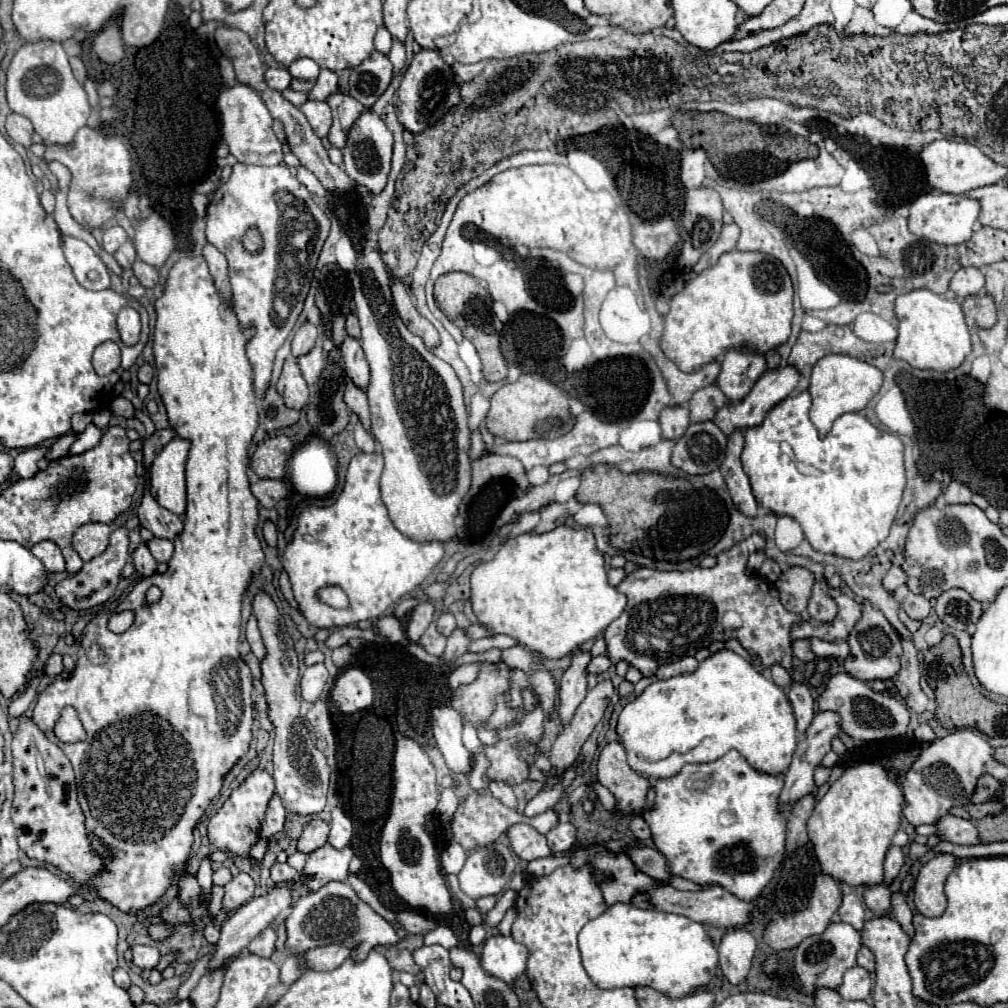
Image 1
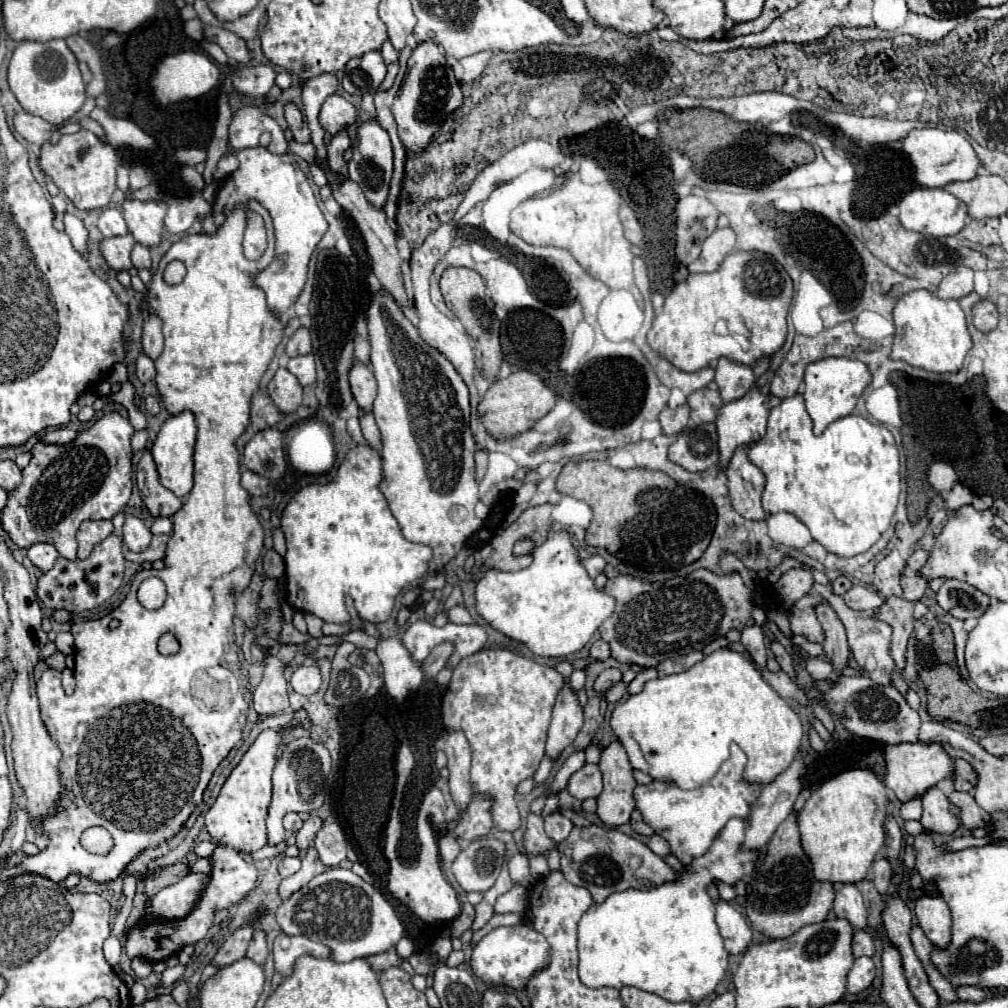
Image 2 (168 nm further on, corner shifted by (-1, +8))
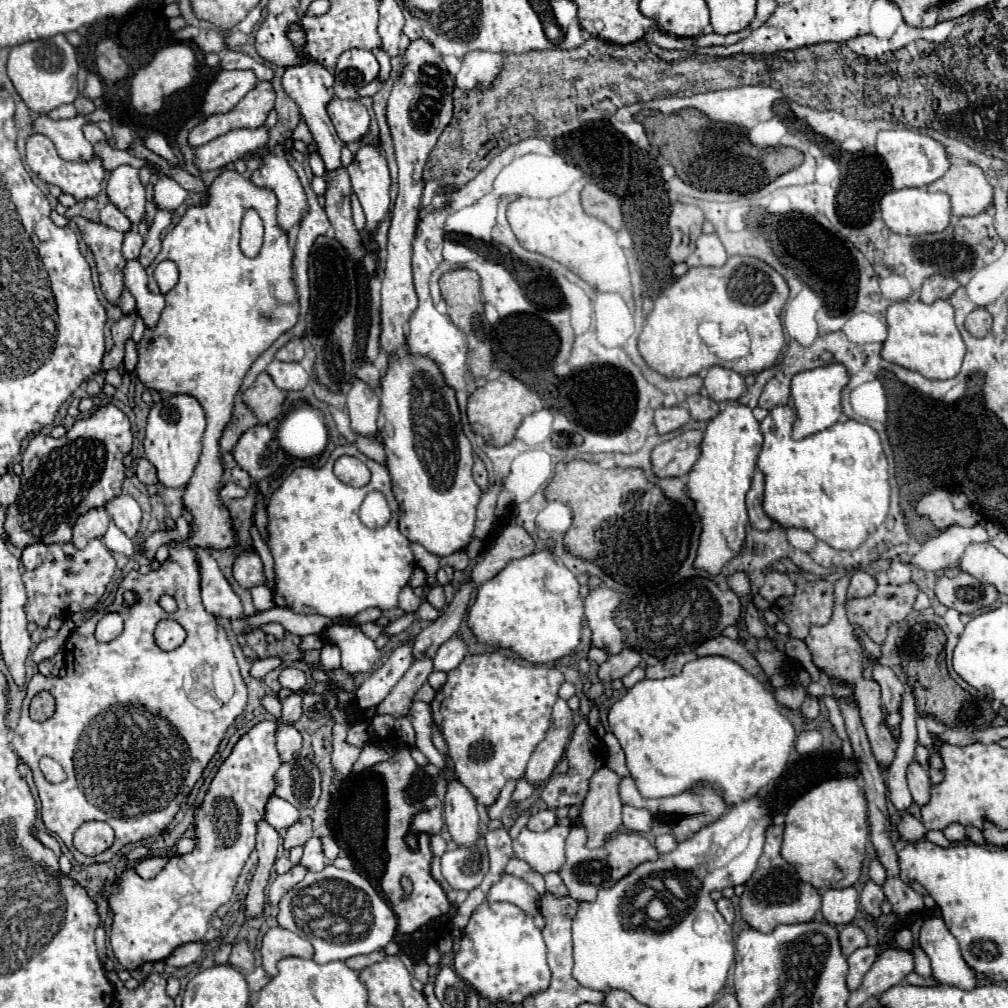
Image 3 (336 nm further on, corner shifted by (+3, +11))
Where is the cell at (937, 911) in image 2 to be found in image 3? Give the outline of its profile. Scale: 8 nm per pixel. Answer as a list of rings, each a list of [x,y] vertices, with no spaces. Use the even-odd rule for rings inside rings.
[[[924,916],[918,944],[932,960],[932,974],[940,984],[962,990],[972,990],[976,986],[976,974],[962,960],[958,940],[950,934],[940,916]]]

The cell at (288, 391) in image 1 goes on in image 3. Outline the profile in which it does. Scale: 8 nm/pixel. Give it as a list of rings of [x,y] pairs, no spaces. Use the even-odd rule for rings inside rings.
[[[262,372],[256,378],[256,382],[244,392],[244,402],[256,414],[260,424],[268,424],[270,420],[280,416],[286,394],[288,392],[276,388],[276,384],[272,384],[272,378],[266,372]]]

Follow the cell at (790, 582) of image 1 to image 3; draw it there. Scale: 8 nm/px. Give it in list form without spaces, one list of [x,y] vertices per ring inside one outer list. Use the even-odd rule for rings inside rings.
[[[766,572],[766,582],[760,588],[760,594],[772,604],[776,602],[780,596],[792,596],[792,592],[796,592],[796,584],[788,574],[780,574],[780,572]]]

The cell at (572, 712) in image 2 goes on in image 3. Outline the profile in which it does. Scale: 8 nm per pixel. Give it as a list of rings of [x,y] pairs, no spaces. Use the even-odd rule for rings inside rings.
[[[558,700],[554,704],[552,722],[548,728],[546,738],[536,746],[528,768],[526,768],[526,780],[532,784],[540,784],[548,776],[552,776],[556,762],[562,758],[564,748],[570,740],[572,728],[574,728],[574,716],[566,704],[566,700]]]

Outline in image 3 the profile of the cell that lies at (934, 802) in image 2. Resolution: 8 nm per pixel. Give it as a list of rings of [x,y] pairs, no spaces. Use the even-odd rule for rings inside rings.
[[[912,762],[912,764],[908,766],[906,776],[908,776],[908,788],[910,788],[910,792],[912,792],[912,798],[914,798],[914,802],[922,808],[922,806],[928,804],[928,800],[930,800],[932,782],[930,782],[930,778],[928,778],[928,772],[926,772],[918,762]]]

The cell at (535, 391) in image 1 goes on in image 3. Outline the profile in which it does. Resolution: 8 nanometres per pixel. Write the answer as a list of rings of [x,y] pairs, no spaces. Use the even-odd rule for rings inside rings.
[[[502,372],[500,378],[486,382],[486,386],[478,388],[468,398],[468,420],[472,430],[480,434],[488,444],[504,446],[514,438],[516,428],[520,426],[524,416],[538,412],[540,408],[544,408],[544,402],[534,390],[530,390],[524,382],[514,378],[510,372]]]

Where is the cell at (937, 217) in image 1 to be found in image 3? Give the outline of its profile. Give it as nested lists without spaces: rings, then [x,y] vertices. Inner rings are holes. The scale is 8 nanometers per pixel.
[[[904,188],[884,194],[880,200],[880,210],[886,226],[896,234],[928,234],[942,232],[950,224],[952,202],[944,192],[928,192],[926,188]]]

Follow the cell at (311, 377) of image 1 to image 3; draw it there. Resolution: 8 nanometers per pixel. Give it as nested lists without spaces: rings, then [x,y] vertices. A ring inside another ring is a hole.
[[[274,360],[268,364],[266,372],[272,376],[278,388],[282,390],[302,390],[310,382],[310,374],[298,362],[280,362]]]

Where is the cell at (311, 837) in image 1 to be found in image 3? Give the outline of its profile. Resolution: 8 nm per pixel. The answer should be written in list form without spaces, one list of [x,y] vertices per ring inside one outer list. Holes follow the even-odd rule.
[[[300,818],[296,824],[292,824],[284,836],[284,848],[290,850],[294,846],[302,846],[312,836],[312,818]]]

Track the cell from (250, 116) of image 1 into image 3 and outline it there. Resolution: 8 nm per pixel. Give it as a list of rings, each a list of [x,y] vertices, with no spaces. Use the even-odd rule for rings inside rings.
[[[238,128],[230,130],[204,146],[196,148],[196,164],[200,170],[218,170],[236,162],[246,152],[256,152],[268,146],[268,130],[260,128]]]

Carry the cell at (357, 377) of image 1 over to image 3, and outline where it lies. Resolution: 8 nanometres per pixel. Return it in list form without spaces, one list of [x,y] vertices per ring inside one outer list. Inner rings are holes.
[[[356,378],[348,392],[348,412],[352,420],[352,430],[356,434],[378,436],[378,404],[378,394],[364,380]]]

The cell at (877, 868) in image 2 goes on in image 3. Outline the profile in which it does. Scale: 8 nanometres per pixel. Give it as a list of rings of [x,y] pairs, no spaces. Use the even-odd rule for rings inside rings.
[[[868,880],[862,894],[860,894],[860,904],[866,908],[868,914],[872,914],[874,918],[880,916],[880,904],[884,900],[884,892],[882,892],[882,886],[878,886],[876,882]]]

